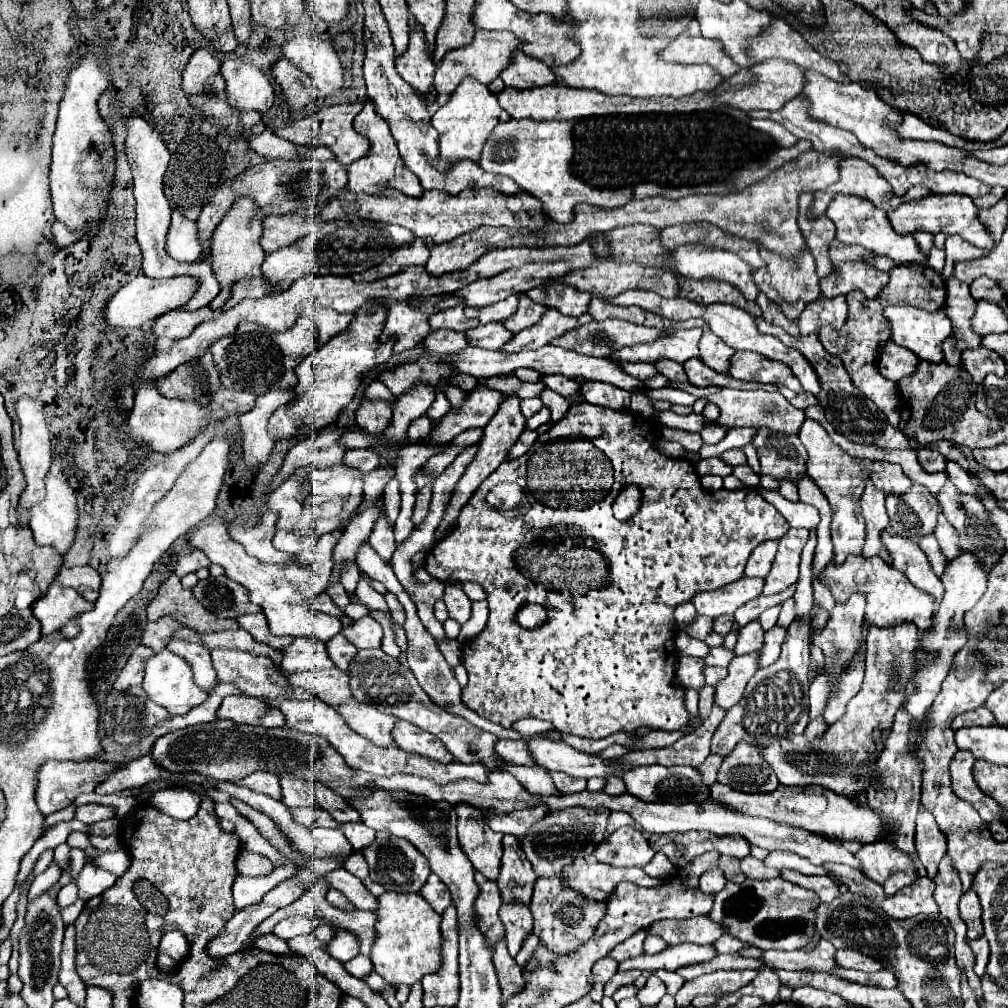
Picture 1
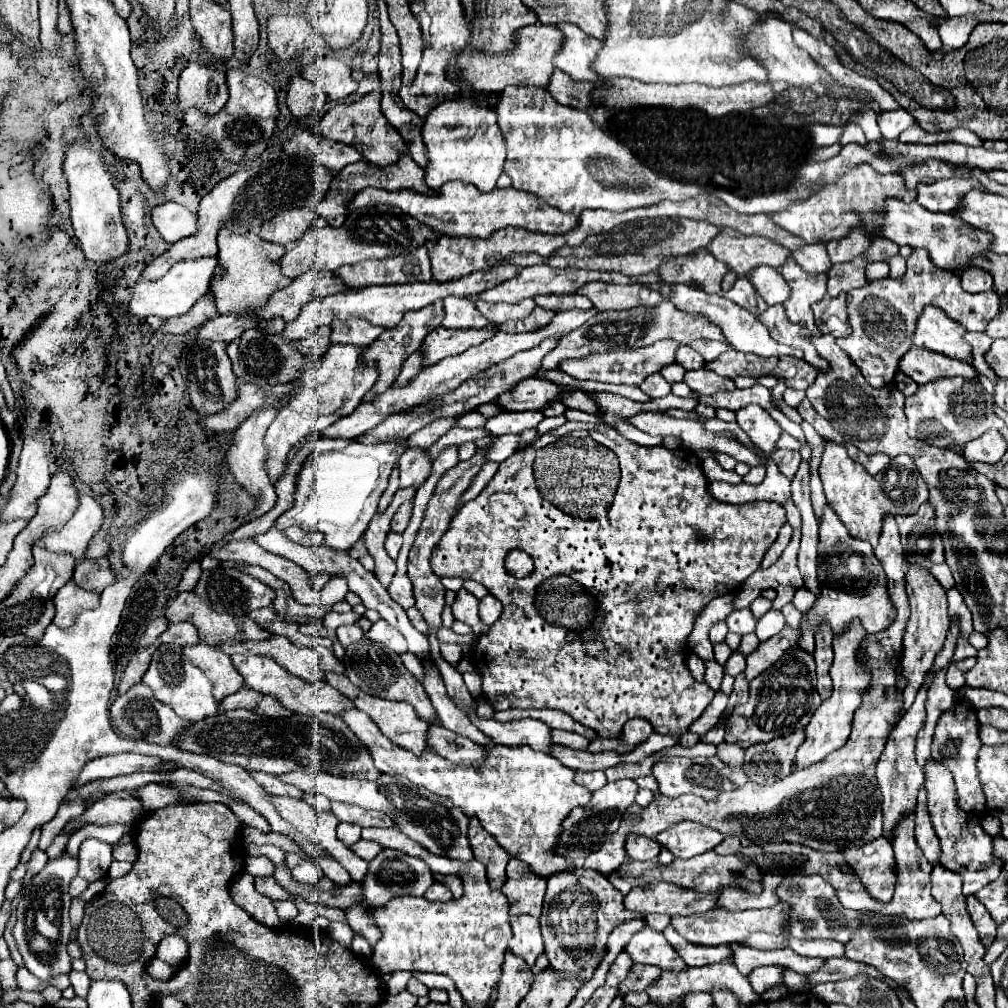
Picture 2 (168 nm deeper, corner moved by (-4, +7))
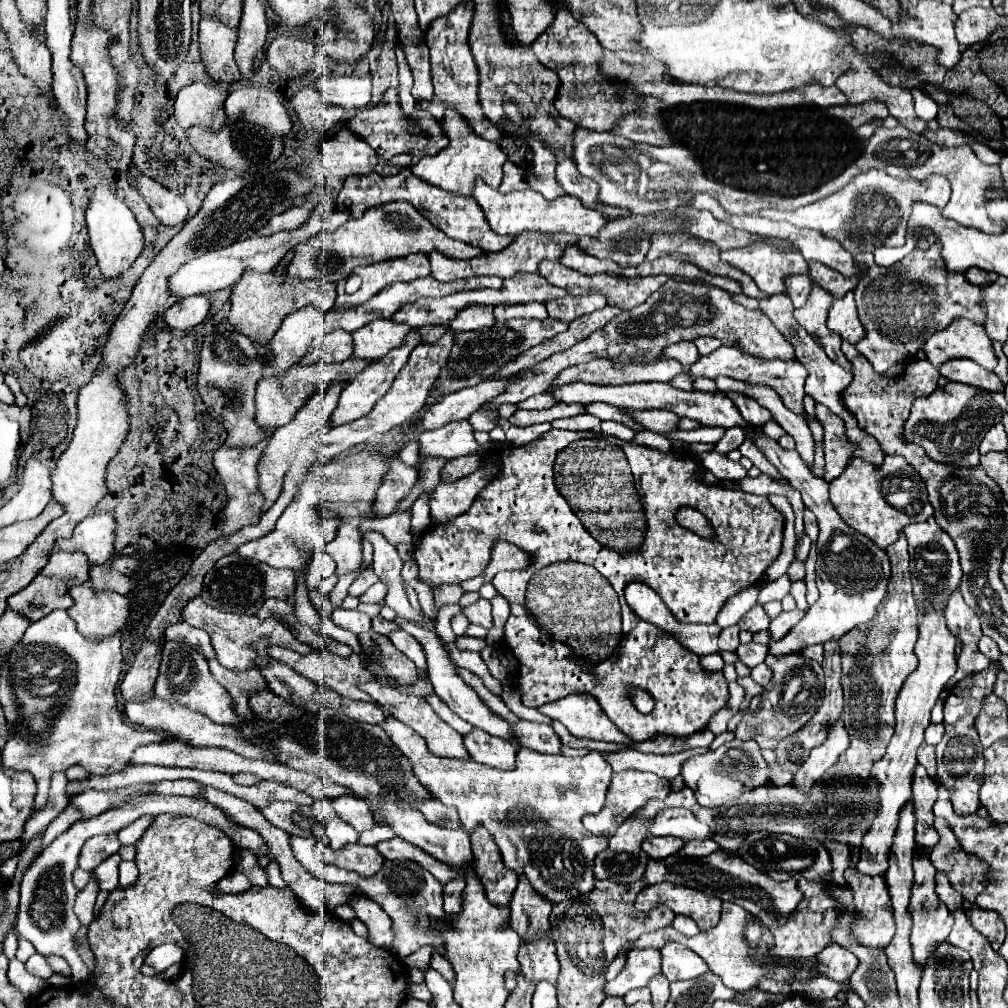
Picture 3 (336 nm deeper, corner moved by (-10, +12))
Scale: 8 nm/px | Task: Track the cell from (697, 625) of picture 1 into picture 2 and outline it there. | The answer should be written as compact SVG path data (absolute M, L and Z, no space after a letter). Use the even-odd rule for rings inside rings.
M724 621L714 623L714 625L710 627L710 641L712 641L712 643L720 643L720 641L724 641L726 633L728 633L728 627L726 627Z

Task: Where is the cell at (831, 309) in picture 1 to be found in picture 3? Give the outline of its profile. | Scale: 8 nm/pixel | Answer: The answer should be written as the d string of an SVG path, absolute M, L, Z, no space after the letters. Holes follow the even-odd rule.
M848 292L846 296L834 300L834 306L828 312L828 328L832 332L840 334L850 344L856 344L856 342L860 342L864 338L866 330L858 320L856 302L854 302L852 292Z

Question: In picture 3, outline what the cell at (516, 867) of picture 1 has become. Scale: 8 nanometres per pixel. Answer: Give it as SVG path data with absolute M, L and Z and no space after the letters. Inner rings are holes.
M518 880L518 888L510 904L510 924L522 940L550 936L552 904L532 892L528 880Z

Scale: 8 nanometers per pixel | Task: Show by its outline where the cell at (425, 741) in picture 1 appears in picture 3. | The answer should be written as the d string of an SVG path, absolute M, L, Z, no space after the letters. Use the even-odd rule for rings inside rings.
M472 730L470 734L464 736L464 744L470 752L470 758L498 768L498 770L514 770L516 768L516 754L518 754L518 746L512 744L510 740L498 738L498 736L490 736L484 730Z

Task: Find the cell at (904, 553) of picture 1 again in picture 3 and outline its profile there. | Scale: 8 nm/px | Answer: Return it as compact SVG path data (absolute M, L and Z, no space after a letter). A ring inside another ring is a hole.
M926 608L926 616L920 622L920 638L916 642L918 668L908 676L900 696L896 700L896 732L888 744L886 754L874 762L870 778L878 784L878 812L870 828L862 838L862 856L858 862L858 872L866 876L886 876L888 856L892 838L898 828L898 814L912 798L912 768L916 768L916 750L924 742L924 730L930 724L930 712L938 700L938 694L946 688L948 680L956 674L956 638L946 628L944 612L934 612Z

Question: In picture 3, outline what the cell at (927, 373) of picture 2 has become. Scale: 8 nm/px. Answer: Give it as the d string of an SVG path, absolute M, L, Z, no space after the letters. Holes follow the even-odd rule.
M952 360L952 364L944 364L944 368L940 368L940 374L950 378L952 382L970 384L988 392L1002 392L1002 382L998 380L998 376L994 372L984 372L984 368L972 364L972 360Z

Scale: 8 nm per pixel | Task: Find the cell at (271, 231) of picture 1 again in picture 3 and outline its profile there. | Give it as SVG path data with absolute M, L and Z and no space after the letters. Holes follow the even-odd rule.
M310 206L288 208L286 212L272 216L268 220L268 224L264 228L260 228L256 234L258 236L272 236L274 232L280 232L280 230L294 230L296 226L302 226L308 216L310 216Z

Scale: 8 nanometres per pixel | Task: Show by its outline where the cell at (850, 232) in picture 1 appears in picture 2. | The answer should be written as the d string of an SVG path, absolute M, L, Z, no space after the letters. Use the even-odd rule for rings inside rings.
M898 199L884 201L882 221L874 225L874 235L892 241L898 247L908 245L912 249L926 249L934 265L938 265L940 269L950 269L950 271L954 271L956 267L958 269L968 267L970 257L984 255L990 247L990 235L980 229L974 229L972 225L966 225L960 217L954 217L952 213L932 213L920 207L916 201L908 205Z

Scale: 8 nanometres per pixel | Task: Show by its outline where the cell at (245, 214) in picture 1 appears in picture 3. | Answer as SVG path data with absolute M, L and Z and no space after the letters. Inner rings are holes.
M288 252L282 262L268 274L258 274L258 272L244 272L242 278L238 280L238 284L232 288L232 296L230 296L230 314L228 314L228 324L232 324L236 328L236 332L252 338L254 344L258 346L266 346L272 336L276 334L276 330L280 328L282 320L296 312L302 306L314 306L320 312L328 312L336 300L336 286L332 282L316 282L316 296L314 296L314 282L312 280L296 280L290 278L286 268L292 260L292 252Z

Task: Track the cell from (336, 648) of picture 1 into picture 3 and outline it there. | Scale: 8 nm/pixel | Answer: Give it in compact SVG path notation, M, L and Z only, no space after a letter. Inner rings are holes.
M336 608L332 612L332 620L334 620L334 624L338 624L338 626L342 626L354 634L362 634L362 632L368 632L372 628L370 616L364 612L358 612L358 610Z

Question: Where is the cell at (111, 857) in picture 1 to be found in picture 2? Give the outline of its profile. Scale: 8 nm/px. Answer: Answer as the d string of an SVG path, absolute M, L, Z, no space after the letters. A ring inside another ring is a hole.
M112 861L108 875L110 875L112 879L114 879L114 877L122 877L122 875L126 875L130 869L132 869L132 863L128 863L128 861Z

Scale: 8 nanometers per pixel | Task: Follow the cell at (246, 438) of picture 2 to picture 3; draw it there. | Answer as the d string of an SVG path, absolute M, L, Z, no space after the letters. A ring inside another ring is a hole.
M262 440L260 444L256 444L252 448L242 448L242 450L234 450L234 448L222 446L214 454L214 468L216 468L218 476L220 476L220 484L226 490L222 536L230 536L230 534L238 532L242 526L256 524L256 520L260 520L260 506L262 506L264 498L260 498L260 492L258 492L256 462L258 462L258 458L260 458L260 454L262 454L266 444L268 444L268 440Z

